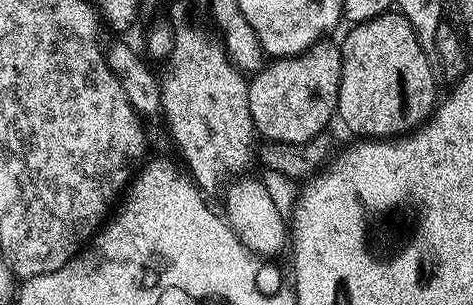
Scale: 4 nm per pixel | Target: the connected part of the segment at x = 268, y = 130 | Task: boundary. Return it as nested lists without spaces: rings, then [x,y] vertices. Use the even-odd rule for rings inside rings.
[[[319,40],[291,58],[267,61],[249,79],[248,108],[254,129],[272,142],[307,142],[323,133],[338,113],[342,52],[337,41]]]

